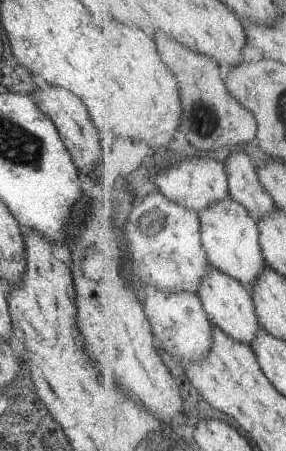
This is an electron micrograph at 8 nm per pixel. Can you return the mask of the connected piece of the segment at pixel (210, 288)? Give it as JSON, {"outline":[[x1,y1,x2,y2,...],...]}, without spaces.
{"outline":[[209,266,208,274,204,276,197,294,201,297,204,309,213,324,222,328,240,343,252,344,259,335,261,324,256,313,255,301,248,287,217,267]]}

